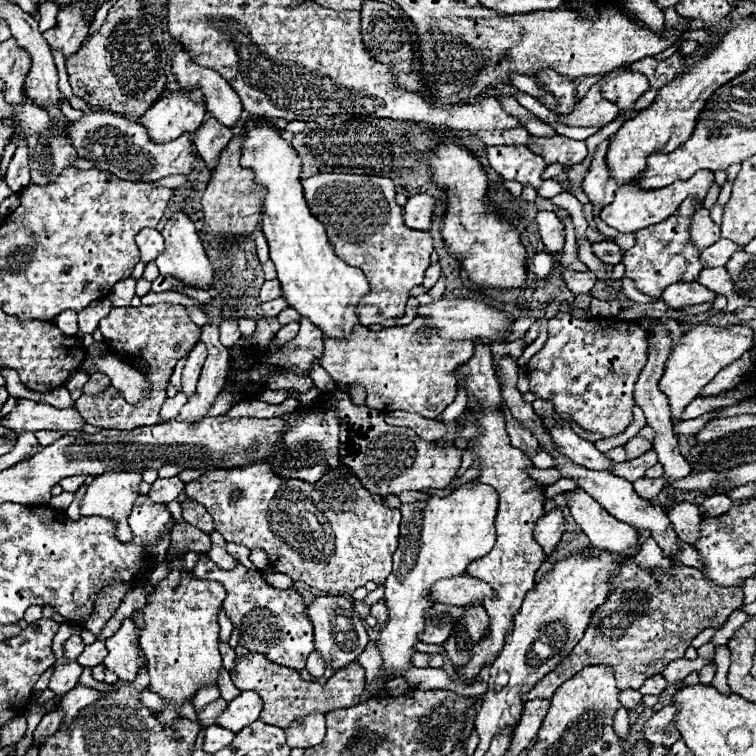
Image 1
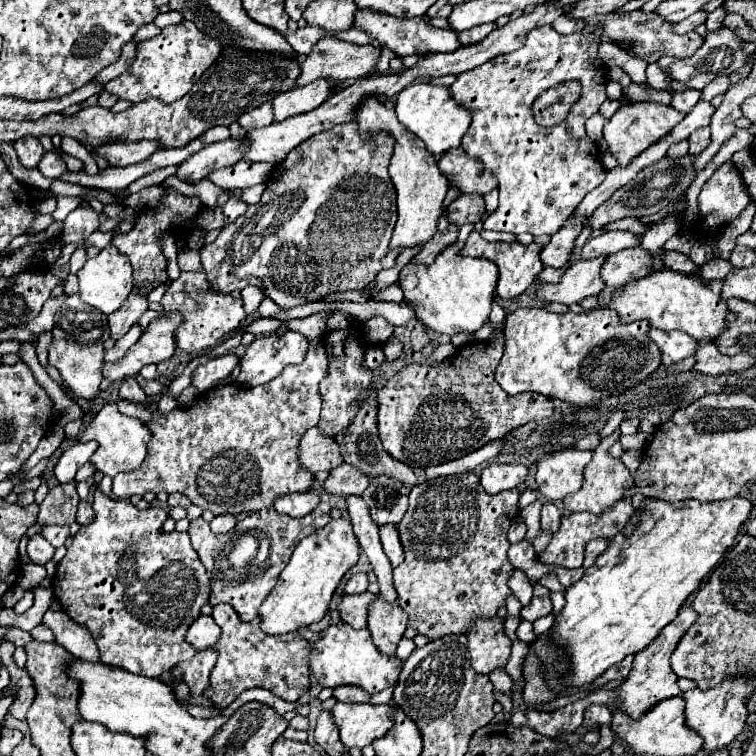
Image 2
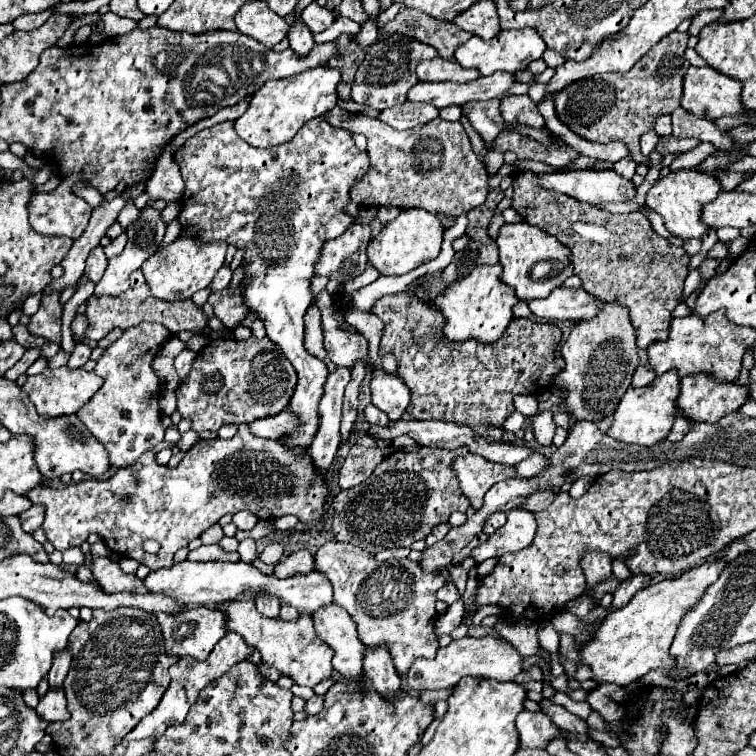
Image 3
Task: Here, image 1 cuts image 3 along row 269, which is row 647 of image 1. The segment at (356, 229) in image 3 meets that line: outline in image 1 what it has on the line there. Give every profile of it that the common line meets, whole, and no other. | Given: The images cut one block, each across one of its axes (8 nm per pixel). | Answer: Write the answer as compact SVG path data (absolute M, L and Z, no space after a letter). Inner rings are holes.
M322 596L316 598L310 606L308 606L308 616L314 624L314 646L316 652L324 658L324 662L332 668L344 668L350 662L356 662L356 658L364 652L366 644L368 644L368 636L366 636L366 628L364 622L360 620L360 616L356 614L354 606L350 600L346 600L344 596Z

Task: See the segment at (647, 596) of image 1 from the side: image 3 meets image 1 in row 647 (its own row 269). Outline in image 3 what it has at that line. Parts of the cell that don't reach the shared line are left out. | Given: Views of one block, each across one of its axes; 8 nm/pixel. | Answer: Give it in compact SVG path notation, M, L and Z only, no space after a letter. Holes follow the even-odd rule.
M520 170L512 180L512 208L524 222L544 228L544 232L558 236L570 248L574 274L580 276L586 292L602 302L616 302L628 308L638 348L646 348L654 340L666 340L672 310L682 300L690 254L682 246L672 246L666 238L660 238L642 212L612 214L572 200L542 188L538 174L532 170Z

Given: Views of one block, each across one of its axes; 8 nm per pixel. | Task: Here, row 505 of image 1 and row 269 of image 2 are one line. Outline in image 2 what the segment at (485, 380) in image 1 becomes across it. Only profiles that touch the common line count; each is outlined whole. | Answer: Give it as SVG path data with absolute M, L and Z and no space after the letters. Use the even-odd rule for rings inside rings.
M470 232L470 236L468 236L464 248L460 250L460 254L492 260L499 271L496 296L500 296L500 298L516 298L516 296L520 296L520 294L536 280L536 276L544 270L544 264L540 262L540 250L542 250L542 246L538 246L536 242L528 244L528 246L524 246L524 244L520 244L520 242L486 242L484 238L480 238L478 232Z

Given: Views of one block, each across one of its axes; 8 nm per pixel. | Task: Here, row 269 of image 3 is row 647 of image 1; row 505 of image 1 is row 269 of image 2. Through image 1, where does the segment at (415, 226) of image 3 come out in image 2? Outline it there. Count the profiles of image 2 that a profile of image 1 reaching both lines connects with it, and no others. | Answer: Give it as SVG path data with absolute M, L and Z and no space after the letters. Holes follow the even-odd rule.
M458 242L456 246L444 250L442 254L436 256L436 262L432 266L404 266L400 272L400 288L404 290L404 298L412 304L416 304L416 316L434 332L438 334L448 334L450 338L460 334L460 332L476 332L480 330L490 316L492 302L496 296L496 284L498 284L498 268L490 260L482 258L464 258L460 256L462 244Z

